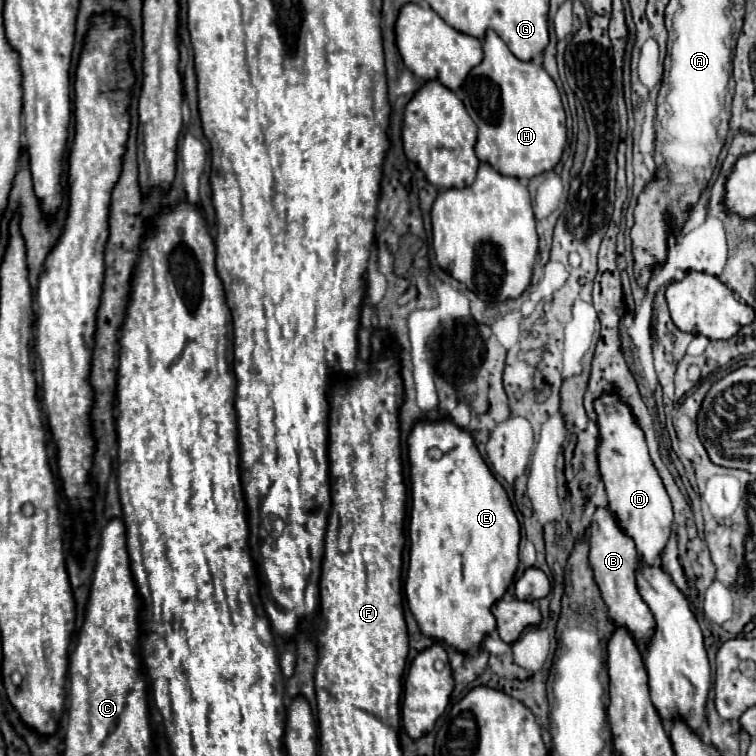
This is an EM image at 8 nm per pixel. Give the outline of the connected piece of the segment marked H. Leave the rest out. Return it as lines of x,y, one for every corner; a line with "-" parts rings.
487,31
483,51
483,61
457,91
479,129
475,145
479,161
517,179
533,179
551,171
561,161
567,145
565,111
555,81
539,63
519,61
495,31

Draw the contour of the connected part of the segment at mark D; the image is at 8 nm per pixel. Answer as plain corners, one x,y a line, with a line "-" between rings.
607,393
595,401
599,425
599,469
609,497
609,509
615,513
619,529
631,537
645,565
657,565
671,535
673,509
663,481
649,457
645,435
637,425
631,409
615,393

